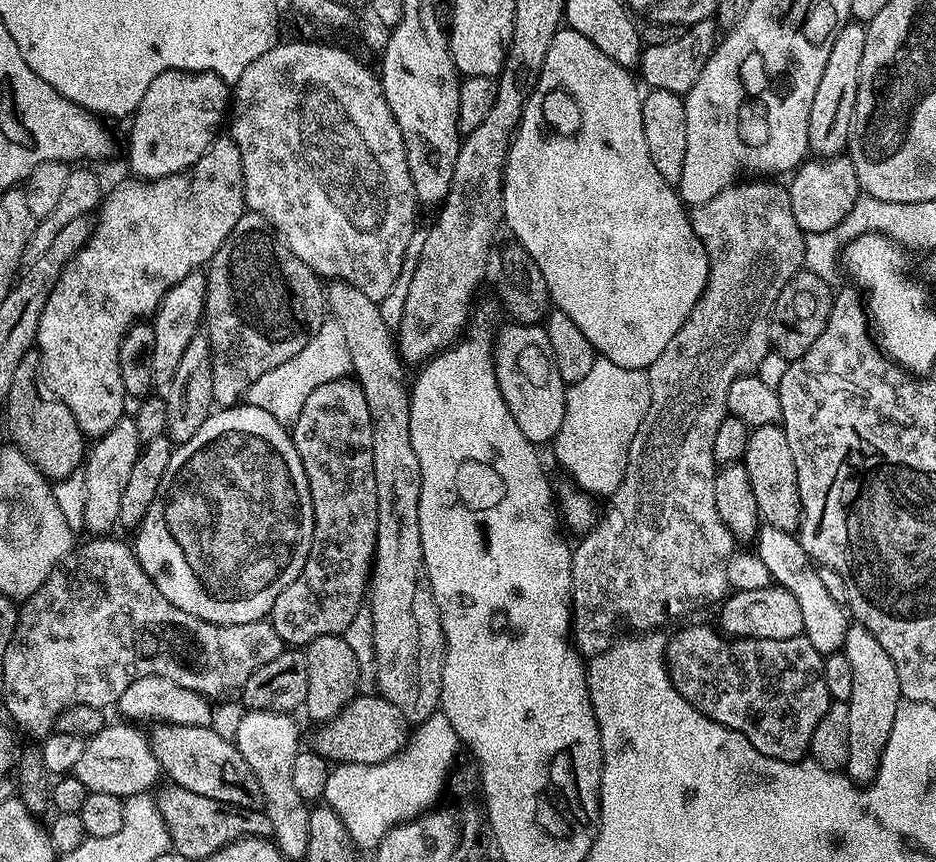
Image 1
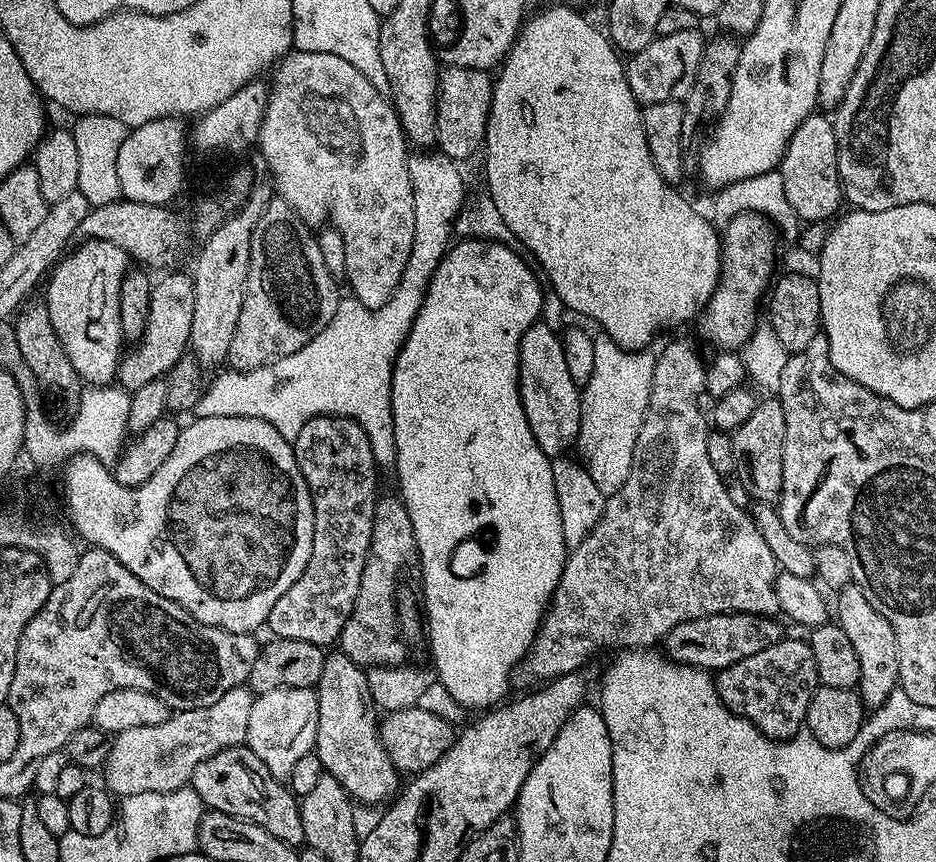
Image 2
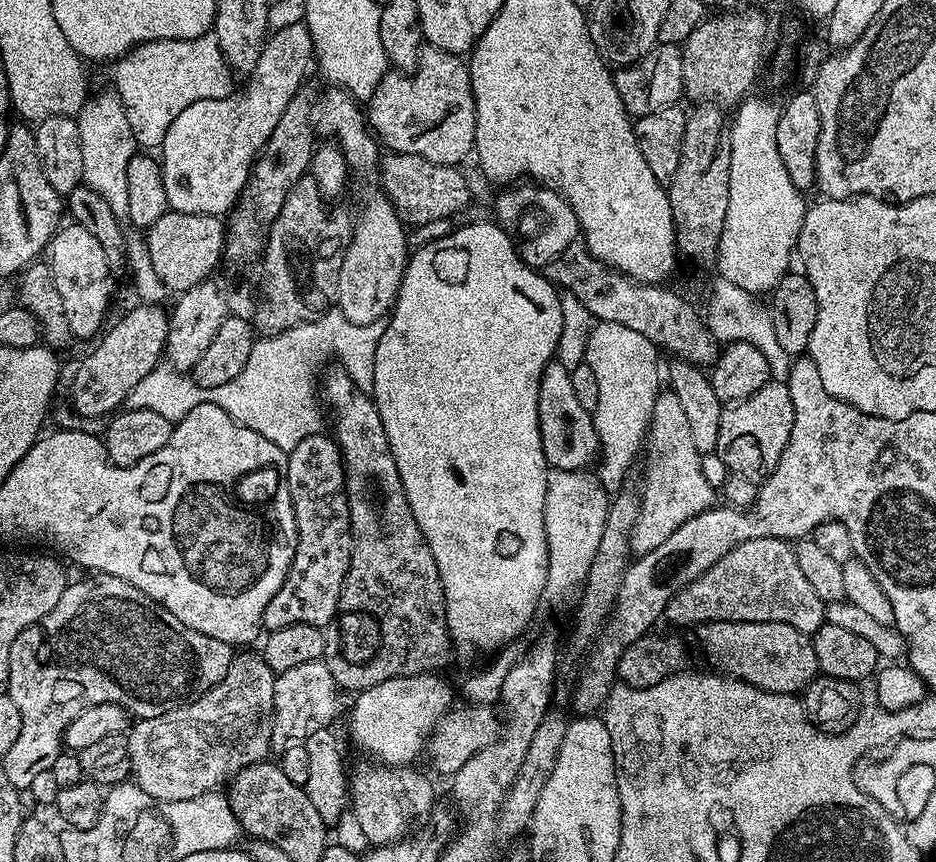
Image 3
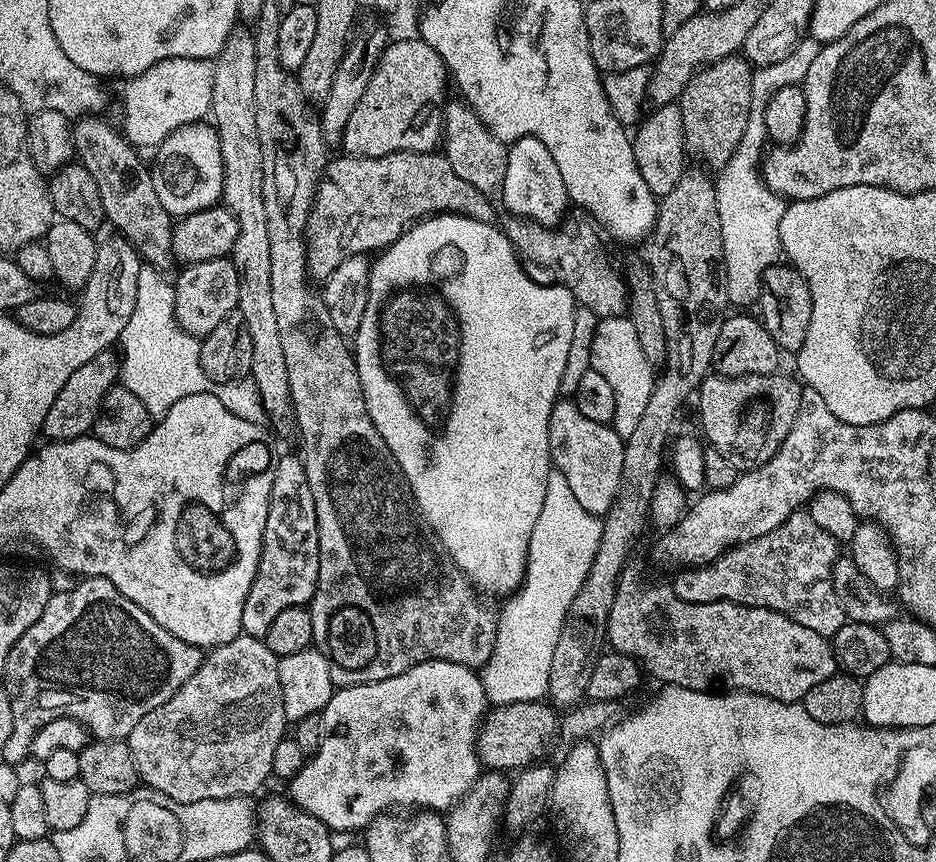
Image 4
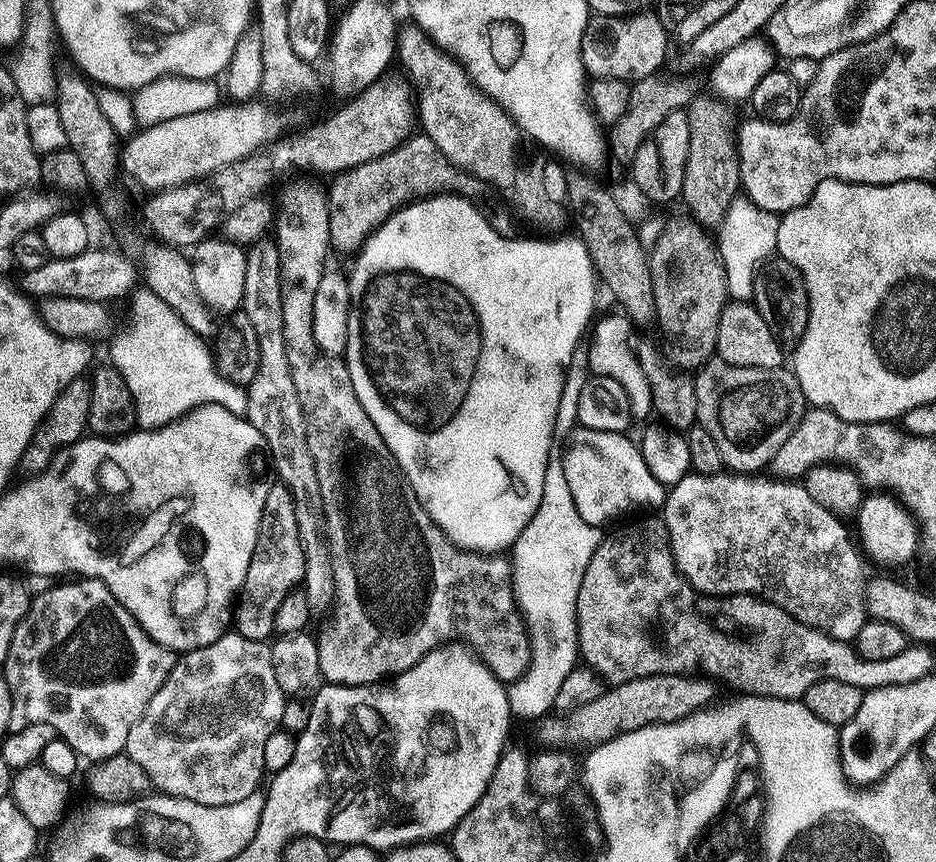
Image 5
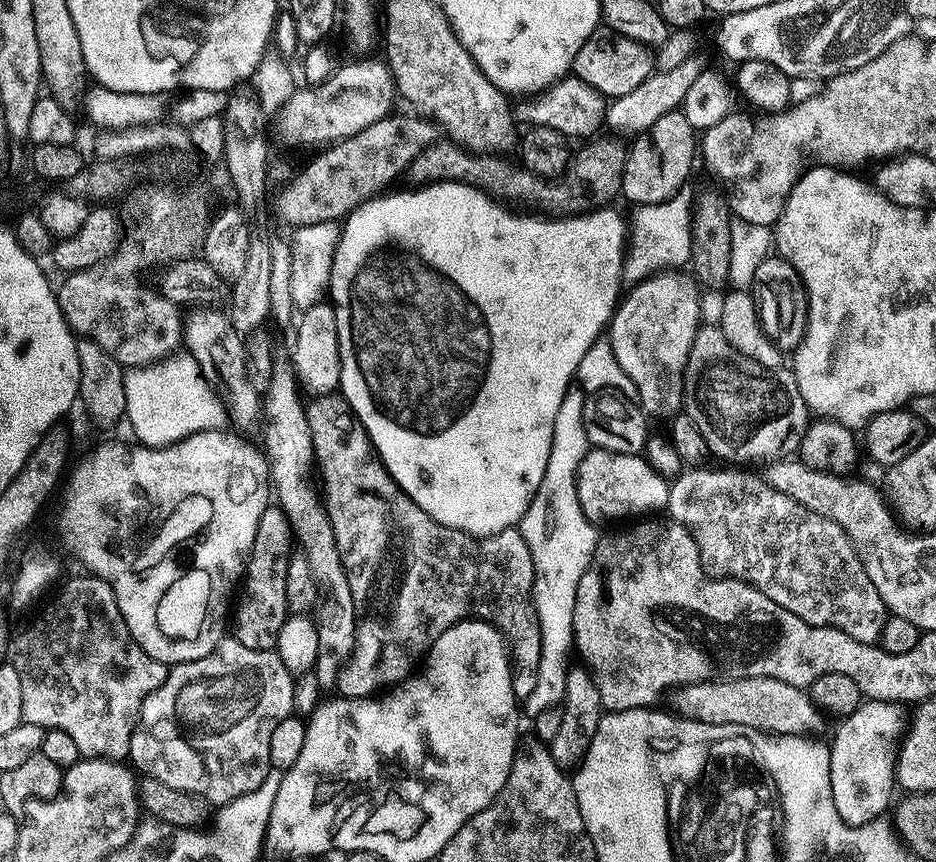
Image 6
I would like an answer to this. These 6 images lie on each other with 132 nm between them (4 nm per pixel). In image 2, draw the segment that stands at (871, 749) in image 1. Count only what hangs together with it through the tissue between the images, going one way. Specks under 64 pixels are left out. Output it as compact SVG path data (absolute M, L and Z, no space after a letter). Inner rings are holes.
M850 583L845 588L835 593L834 616L842 630L846 630L846 638L854 645L854 651L858 654L858 670L860 671L860 682L858 691L860 700L864 703L865 709L875 710L884 705L886 698L897 691L900 675L898 666L898 642L894 638L894 626L870 606L870 598L857 584Z

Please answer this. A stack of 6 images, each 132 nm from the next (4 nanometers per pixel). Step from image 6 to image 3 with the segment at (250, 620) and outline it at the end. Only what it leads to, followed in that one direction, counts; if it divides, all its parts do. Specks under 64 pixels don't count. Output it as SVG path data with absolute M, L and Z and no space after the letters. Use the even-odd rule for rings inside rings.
M317 434L302 438L294 450L287 453L288 469L284 482L290 490L293 522L296 524L296 549L292 554L292 565L274 598L266 606L260 619L268 632L282 630L282 626L309 624L324 628L337 619L338 598L350 566L352 553L352 523L348 517L348 498L344 491L344 454L340 445L328 434Z

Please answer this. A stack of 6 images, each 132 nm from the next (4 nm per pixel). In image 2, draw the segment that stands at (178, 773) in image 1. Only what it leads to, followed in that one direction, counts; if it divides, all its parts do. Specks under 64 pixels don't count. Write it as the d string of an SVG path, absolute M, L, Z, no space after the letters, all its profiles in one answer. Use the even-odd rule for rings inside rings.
M247 746L218 750L206 758L206 762L194 770L190 787L196 791L205 809L254 822L287 844L304 844L300 800L293 796L287 783L274 778L274 774L262 766L262 758L258 758L258 754L254 754Z

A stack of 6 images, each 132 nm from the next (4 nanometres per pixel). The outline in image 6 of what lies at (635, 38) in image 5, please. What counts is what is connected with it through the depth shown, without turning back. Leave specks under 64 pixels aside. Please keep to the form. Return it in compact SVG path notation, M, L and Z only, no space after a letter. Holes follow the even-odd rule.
M600 26L590 34L582 50L578 50L571 71L601 96L615 98L642 86L642 82L654 72L654 56L645 45L618 34L612 28Z

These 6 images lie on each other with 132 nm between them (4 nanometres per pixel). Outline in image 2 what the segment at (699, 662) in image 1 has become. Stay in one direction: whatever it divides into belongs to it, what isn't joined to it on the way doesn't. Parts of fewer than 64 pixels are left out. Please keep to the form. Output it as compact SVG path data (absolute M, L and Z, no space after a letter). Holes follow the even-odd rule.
M782 638L774 646L766 646L766 650L742 658L742 662L719 669L714 679L720 701L772 740L788 740L805 727L810 698L820 684L814 650L804 638Z

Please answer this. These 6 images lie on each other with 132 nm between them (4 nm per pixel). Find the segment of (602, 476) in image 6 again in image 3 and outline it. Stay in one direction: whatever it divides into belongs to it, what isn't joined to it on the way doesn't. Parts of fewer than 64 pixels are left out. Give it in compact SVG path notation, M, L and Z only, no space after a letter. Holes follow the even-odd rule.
M558 362L547 364L538 390L538 422L542 434L542 450L552 468L562 470L587 469L600 456L598 434L594 430L592 413L582 410L570 383L572 373Z

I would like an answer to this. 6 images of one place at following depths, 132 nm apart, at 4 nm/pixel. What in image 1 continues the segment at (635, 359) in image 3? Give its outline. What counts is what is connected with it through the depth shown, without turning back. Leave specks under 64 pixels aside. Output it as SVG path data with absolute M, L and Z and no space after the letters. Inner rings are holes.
M603 358L596 359L582 382L567 385L566 418L562 418L554 449L557 462L583 492L596 498L616 493L626 474L630 442L646 418L651 397L647 371L617 366Z

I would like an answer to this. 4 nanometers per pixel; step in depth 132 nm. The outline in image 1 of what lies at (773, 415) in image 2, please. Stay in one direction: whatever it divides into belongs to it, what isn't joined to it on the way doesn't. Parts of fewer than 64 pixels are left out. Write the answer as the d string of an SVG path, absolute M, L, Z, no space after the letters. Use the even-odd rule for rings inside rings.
M774 423L751 429L742 463L754 490L759 519L780 530L795 533L800 526L798 470L794 470L794 454L790 454L790 442L786 442L783 427Z

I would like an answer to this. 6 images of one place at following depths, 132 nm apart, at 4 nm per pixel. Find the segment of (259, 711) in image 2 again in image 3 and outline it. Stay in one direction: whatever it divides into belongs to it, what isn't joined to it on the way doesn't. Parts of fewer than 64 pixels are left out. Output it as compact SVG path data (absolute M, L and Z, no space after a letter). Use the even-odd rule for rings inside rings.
M323 660L294 666L294 670L279 673L274 682L272 699L272 748L283 749L289 744L302 742L314 730L329 727L336 716L338 689L330 670Z

